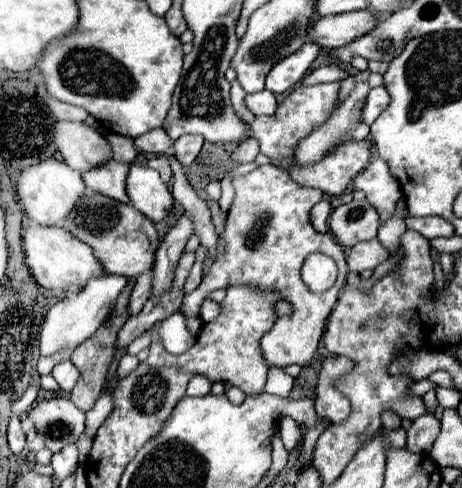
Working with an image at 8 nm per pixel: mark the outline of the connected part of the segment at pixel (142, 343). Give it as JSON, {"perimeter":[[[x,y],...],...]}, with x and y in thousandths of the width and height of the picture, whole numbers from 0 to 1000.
{"perimeter":[[[316,678],[312,686],[303,686],[303,691],[277,711],[277,723],[299,727],[307,715],[316,715],[316,711],[325,711],[325,707],[329,707],[329,678]]]}

